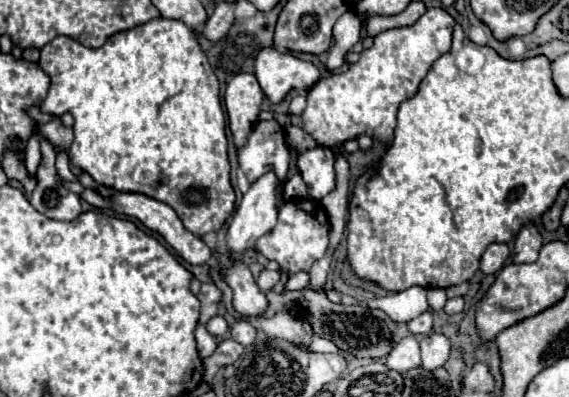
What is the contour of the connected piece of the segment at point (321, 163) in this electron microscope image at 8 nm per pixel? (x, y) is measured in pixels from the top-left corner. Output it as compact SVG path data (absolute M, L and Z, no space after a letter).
M306 150L298 156L298 170L308 186L308 198L322 200L334 190L334 154L332 150Z

